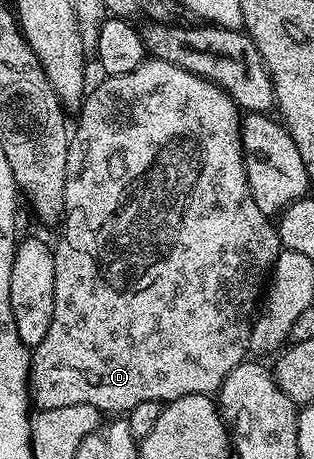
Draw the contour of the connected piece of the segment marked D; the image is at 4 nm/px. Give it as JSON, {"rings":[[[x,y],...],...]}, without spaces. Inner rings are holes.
{"rings":[[[149,56],[144,62],[138,64],[131,72],[122,74],[111,74],[102,77],[102,82],[97,87],[86,93],[77,118],[77,130],[72,131],[69,140],[69,151],[67,152],[67,176],[65,177],[65,246],[69,250],[53,250],[53,263],[55,264],[55,312],[51,312],[51,328],[47,328],[47,336],[32,351],[29,364],[29,393],[31,402],[38,411],[50,410],[51,408],[67,408],[67,404],[91,404],[96,410],[108,412],[128,412],[135,408],[135,404],[144,402],[160,402],[168,404],[176,398],[191,396],[192,394],[208,394],[221,389],[223,380],[231,368],[235,368],[240,362],[246,361],[250,353],[249,334],[253,330],[253,319],[255,311],[259,306],[259,299],[263,294],[263,287],[267,282],[267,275],[272,271],[273,262],[277,259],[282,249],[281,242],[277,239],[276,225],[271,221],[270,215],[259,212],[259,204],[251,196],[251,188],[247,184],[247,172],[245,171],[245,155],[241,149],[241,119],[242,111],[239,109],[233,97],[223,88],[219,88],[211,80],[200,78],[198,74],[187,72],[178,66],[170,66],[169,63]]]}

